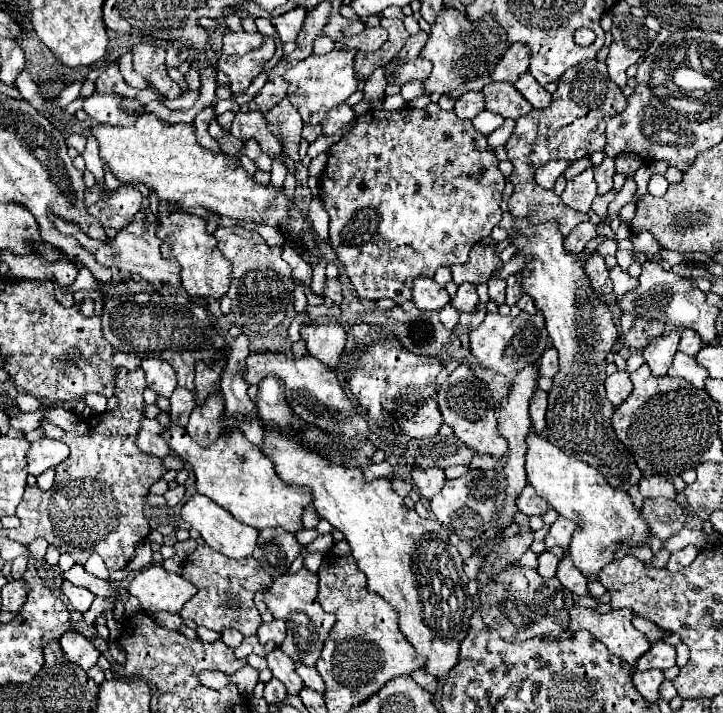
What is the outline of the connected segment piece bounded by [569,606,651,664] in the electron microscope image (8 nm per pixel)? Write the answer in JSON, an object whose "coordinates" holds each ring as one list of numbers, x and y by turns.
{"coordinates":[[573,606,569,618,569,630,589,630,599,642,603,642,611,654,635,664,641,654,649,650,649,640,633,624,633,612,627,608,599,614,593,608]]}

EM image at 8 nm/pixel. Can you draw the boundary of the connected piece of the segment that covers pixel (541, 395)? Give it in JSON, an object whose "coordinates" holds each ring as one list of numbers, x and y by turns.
{"coordinates":[[537,388,529,404,529,416,531,416,535,432,541,432,545,428,545,410,547,410,547,392]]}

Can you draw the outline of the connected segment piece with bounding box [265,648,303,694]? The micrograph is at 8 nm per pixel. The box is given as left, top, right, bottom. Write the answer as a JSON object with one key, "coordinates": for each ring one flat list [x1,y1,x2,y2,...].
{"coordinates":[[279,648,271,650,271,652,265,656,265,660,267,660,269,670,273,672,273,676,285,684,287,692,299,694,299,690,303,688,303,680,301,680,301,676,295,672,293,660,291,660,283,650,279,650]]}

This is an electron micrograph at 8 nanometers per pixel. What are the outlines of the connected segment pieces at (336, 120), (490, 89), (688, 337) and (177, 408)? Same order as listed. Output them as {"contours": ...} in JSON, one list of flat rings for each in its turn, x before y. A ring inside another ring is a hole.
{"contours":[[[341,104,341,106,335,106,329,114,327,114,327,118,321,122,321,126,323,126,323,134,329,134,329,136,333,136,333,134,337,134,343,126,347,126,347,124,351,124,355,120,355,112,353,112,353,108,349,106,349,104]],[[489,82,483,88,485,92,485,108,501,114,503,118,517,120,523,114,529,114,533,106,523,98,523,94,511,82]],[[681,330,681,342,679,342,679,350,689,354,689,356,695,356,699,350,701,350,701,340,697,338,697,332,695,330]],[[177,386,169,402,171,402,171,412,169,412,171,422,175,426,187,426,187,420,195,408,195,394,187,388]]]}

